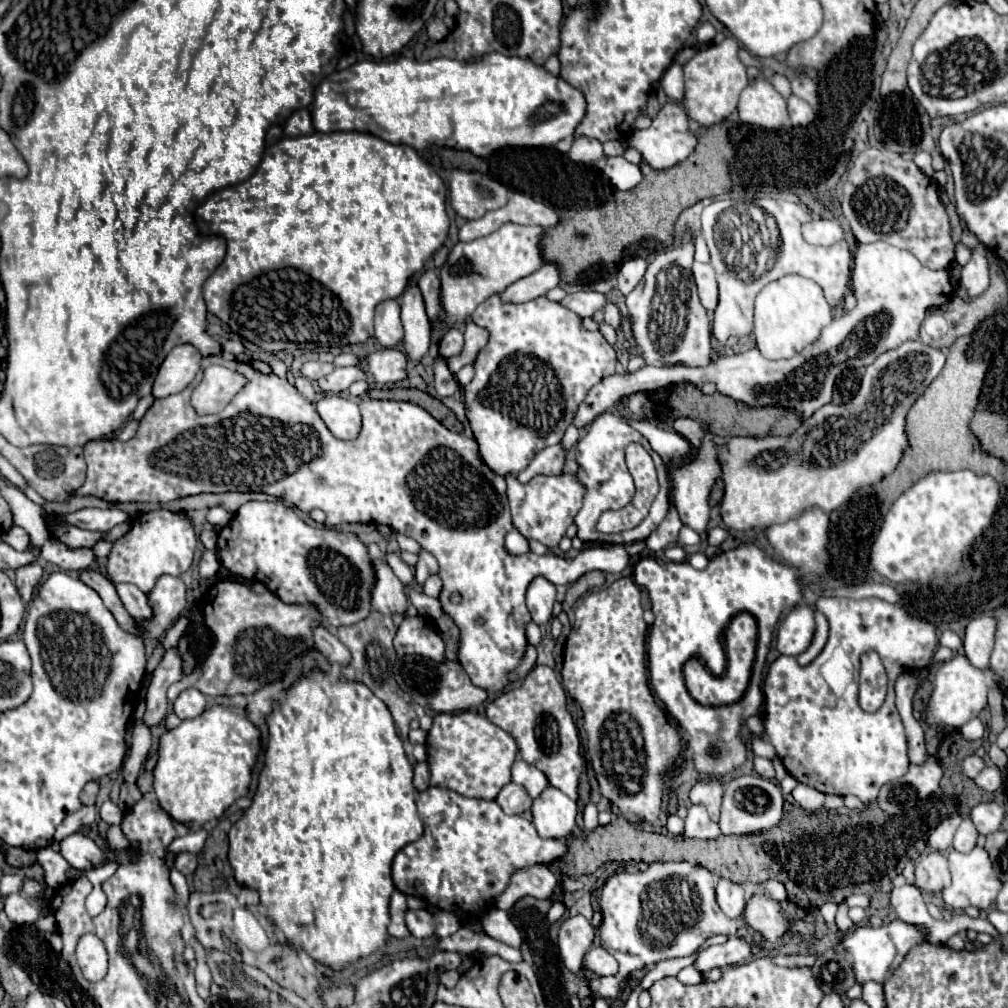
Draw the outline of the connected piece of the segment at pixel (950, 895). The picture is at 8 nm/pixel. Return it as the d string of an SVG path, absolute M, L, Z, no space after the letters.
M974 847L970 853L960 853L960 851L952 849L948 853L948 863L950 863L950 873L952 873L952 885L942 891L942 899L944 899L946 907L964 909L968 905L974 905L978 909L990 909L1002 883L1000 883L1000 879L996 879L988 851L984 847Z

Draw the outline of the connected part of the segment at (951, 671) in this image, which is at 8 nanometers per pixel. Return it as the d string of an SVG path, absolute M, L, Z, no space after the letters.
M954 655L950 661L938 665L934 673L934 691L930 695L926 721L932 727L960 727L968 719L980 715L980 711L988 705L986 695L994 687L1000 687L1000 675L996 675L996 671L992 671L990 667L978 669L966 659L966 655Z

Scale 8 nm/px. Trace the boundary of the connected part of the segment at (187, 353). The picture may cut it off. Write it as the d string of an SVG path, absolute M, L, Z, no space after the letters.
M176 345L166 355L166 359L162 361L162 365L158 369L158 375L156 375L154 387L152 387L152 395L156 399L162 399L162 397L184 391L192 383L196 371L200 369L200 361L202 361L202 355L196 347Z

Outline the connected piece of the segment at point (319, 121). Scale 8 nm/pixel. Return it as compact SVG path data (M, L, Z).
M488 53L480 61L456 61L438 57L416 61L408 57L393 60L364 59L348 69L326 75L316 87L312 101L312 123L316 131L364 131L388 143L404 143L422 151L436 143L454 149L468 149L478 157L486 157L500 147L552 147L560 139L572 137L586 115L586 99L564 79L552 75L544 65L532 63L528 57L510 57Z

